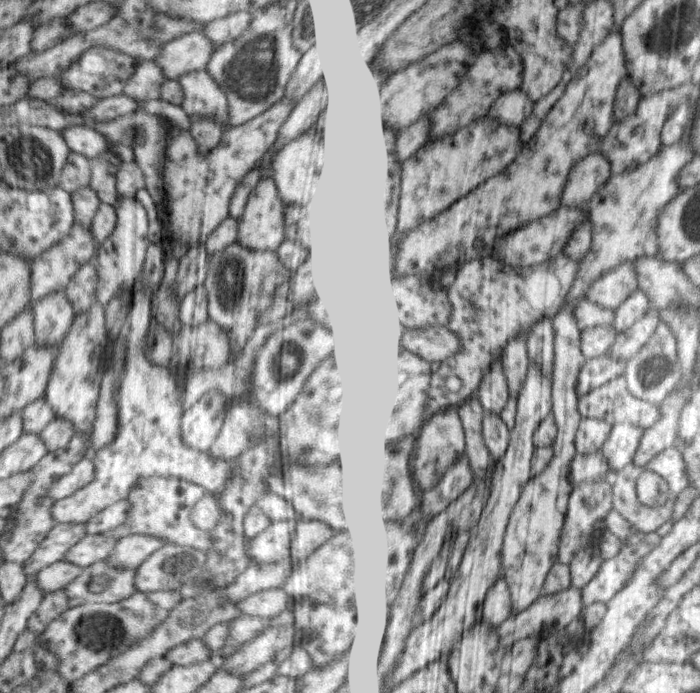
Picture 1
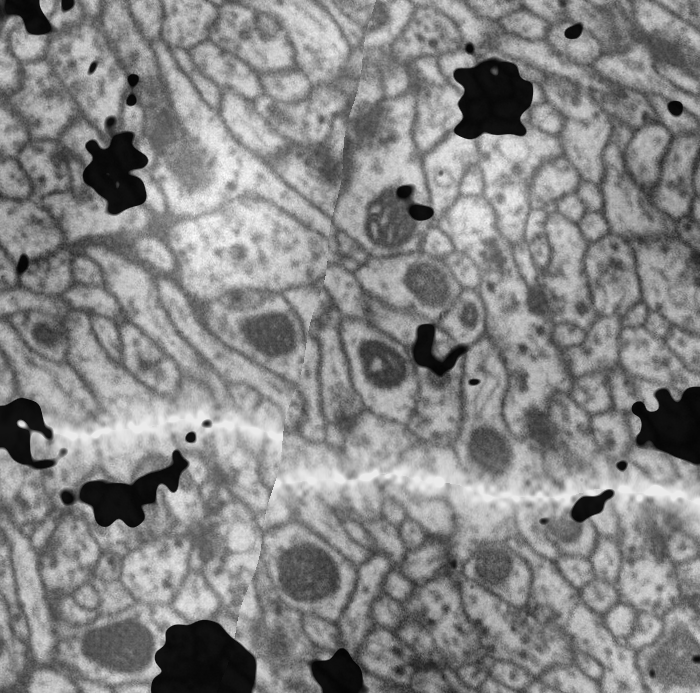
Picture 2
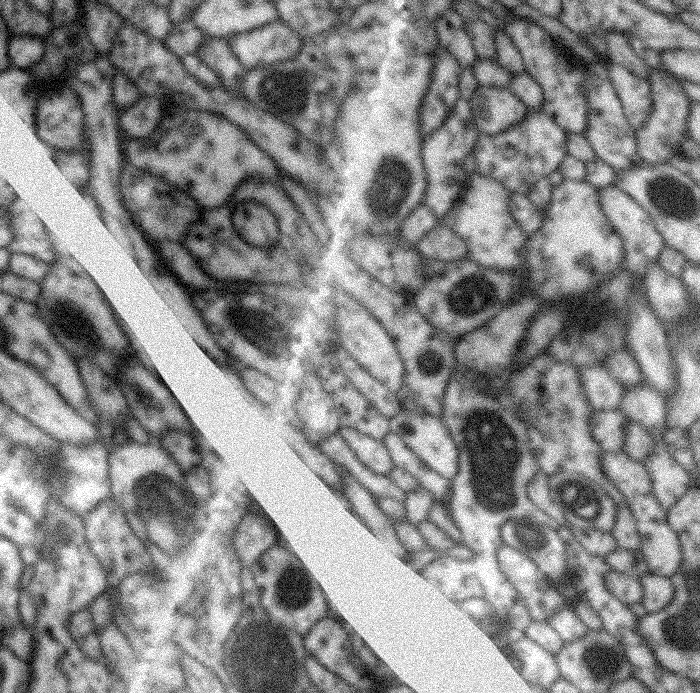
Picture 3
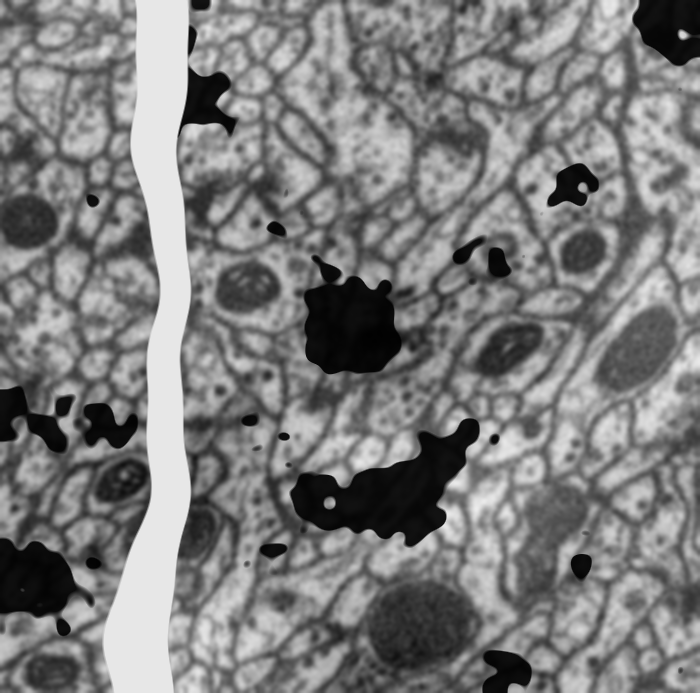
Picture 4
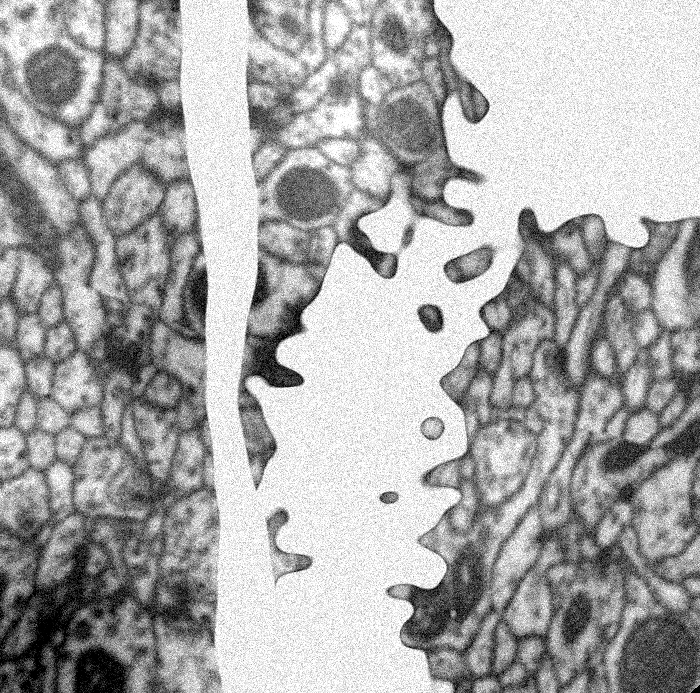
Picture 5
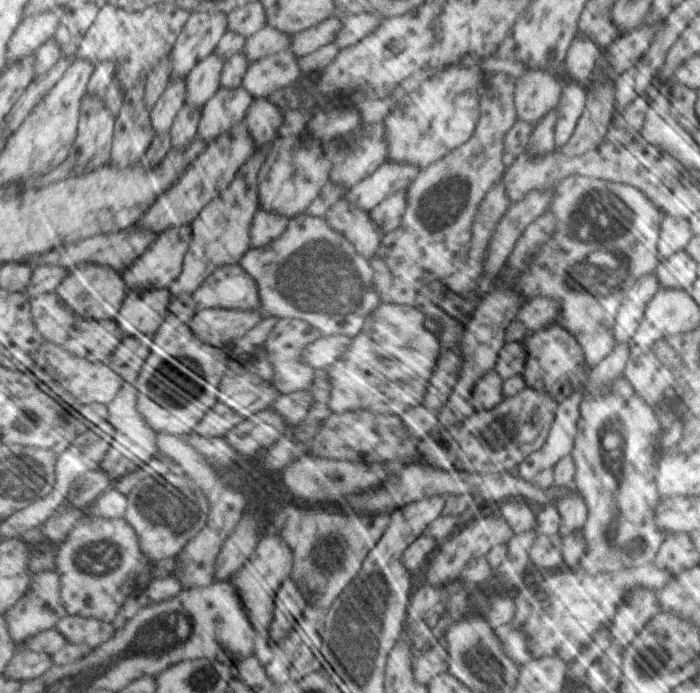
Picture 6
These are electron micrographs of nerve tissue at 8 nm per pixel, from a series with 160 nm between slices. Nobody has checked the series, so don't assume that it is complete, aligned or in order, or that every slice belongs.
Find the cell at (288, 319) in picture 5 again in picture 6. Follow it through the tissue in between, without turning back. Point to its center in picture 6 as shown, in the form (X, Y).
(229, 288)

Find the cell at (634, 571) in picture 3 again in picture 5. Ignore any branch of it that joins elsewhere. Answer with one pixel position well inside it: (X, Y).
(357, 53)

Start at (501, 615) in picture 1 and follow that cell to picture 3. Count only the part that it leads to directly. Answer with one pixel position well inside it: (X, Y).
(166, 675)

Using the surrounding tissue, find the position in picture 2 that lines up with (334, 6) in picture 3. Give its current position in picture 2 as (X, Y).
(334, 34)

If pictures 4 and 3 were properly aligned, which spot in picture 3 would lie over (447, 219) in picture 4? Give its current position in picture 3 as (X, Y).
(304, 194)

